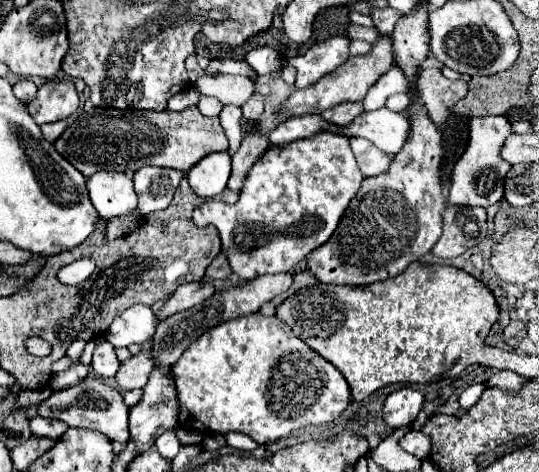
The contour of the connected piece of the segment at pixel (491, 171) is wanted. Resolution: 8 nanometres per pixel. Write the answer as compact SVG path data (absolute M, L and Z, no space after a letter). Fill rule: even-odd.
M485 116L485 118L471 118L469 130L469 146L465 148L463 156L457 160L451 176L451 190L447 196L447 204L453 206L481 206L489 208L503 198L503 182L505 174L509 172L511 164L505 160L501 162L499 150L505 138L511 134L511 124L505 116Z

